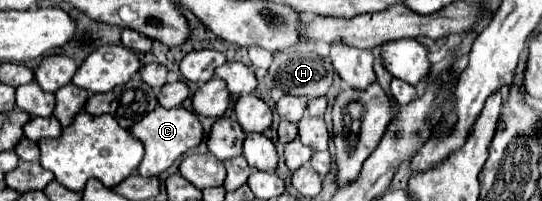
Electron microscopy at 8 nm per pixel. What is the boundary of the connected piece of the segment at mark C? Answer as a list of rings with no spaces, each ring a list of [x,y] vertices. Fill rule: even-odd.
[[[157,106],[153,112],[149,112],[143,120],[139,120],[131,128],[131,134],[135,138],[139,138],[143,142],[143,146],[145,146],[145,158],[137,168],[137,172],[141,176],[159,176],[179,156],[183,156],[187,150],[199,146],[201,140],[205,138],[205,132],[203,132],[203,126],[201,126],[197,114],[193,110],[189,110],[189,108],[185,108],[185,106],[171,108],[171,110]]]

